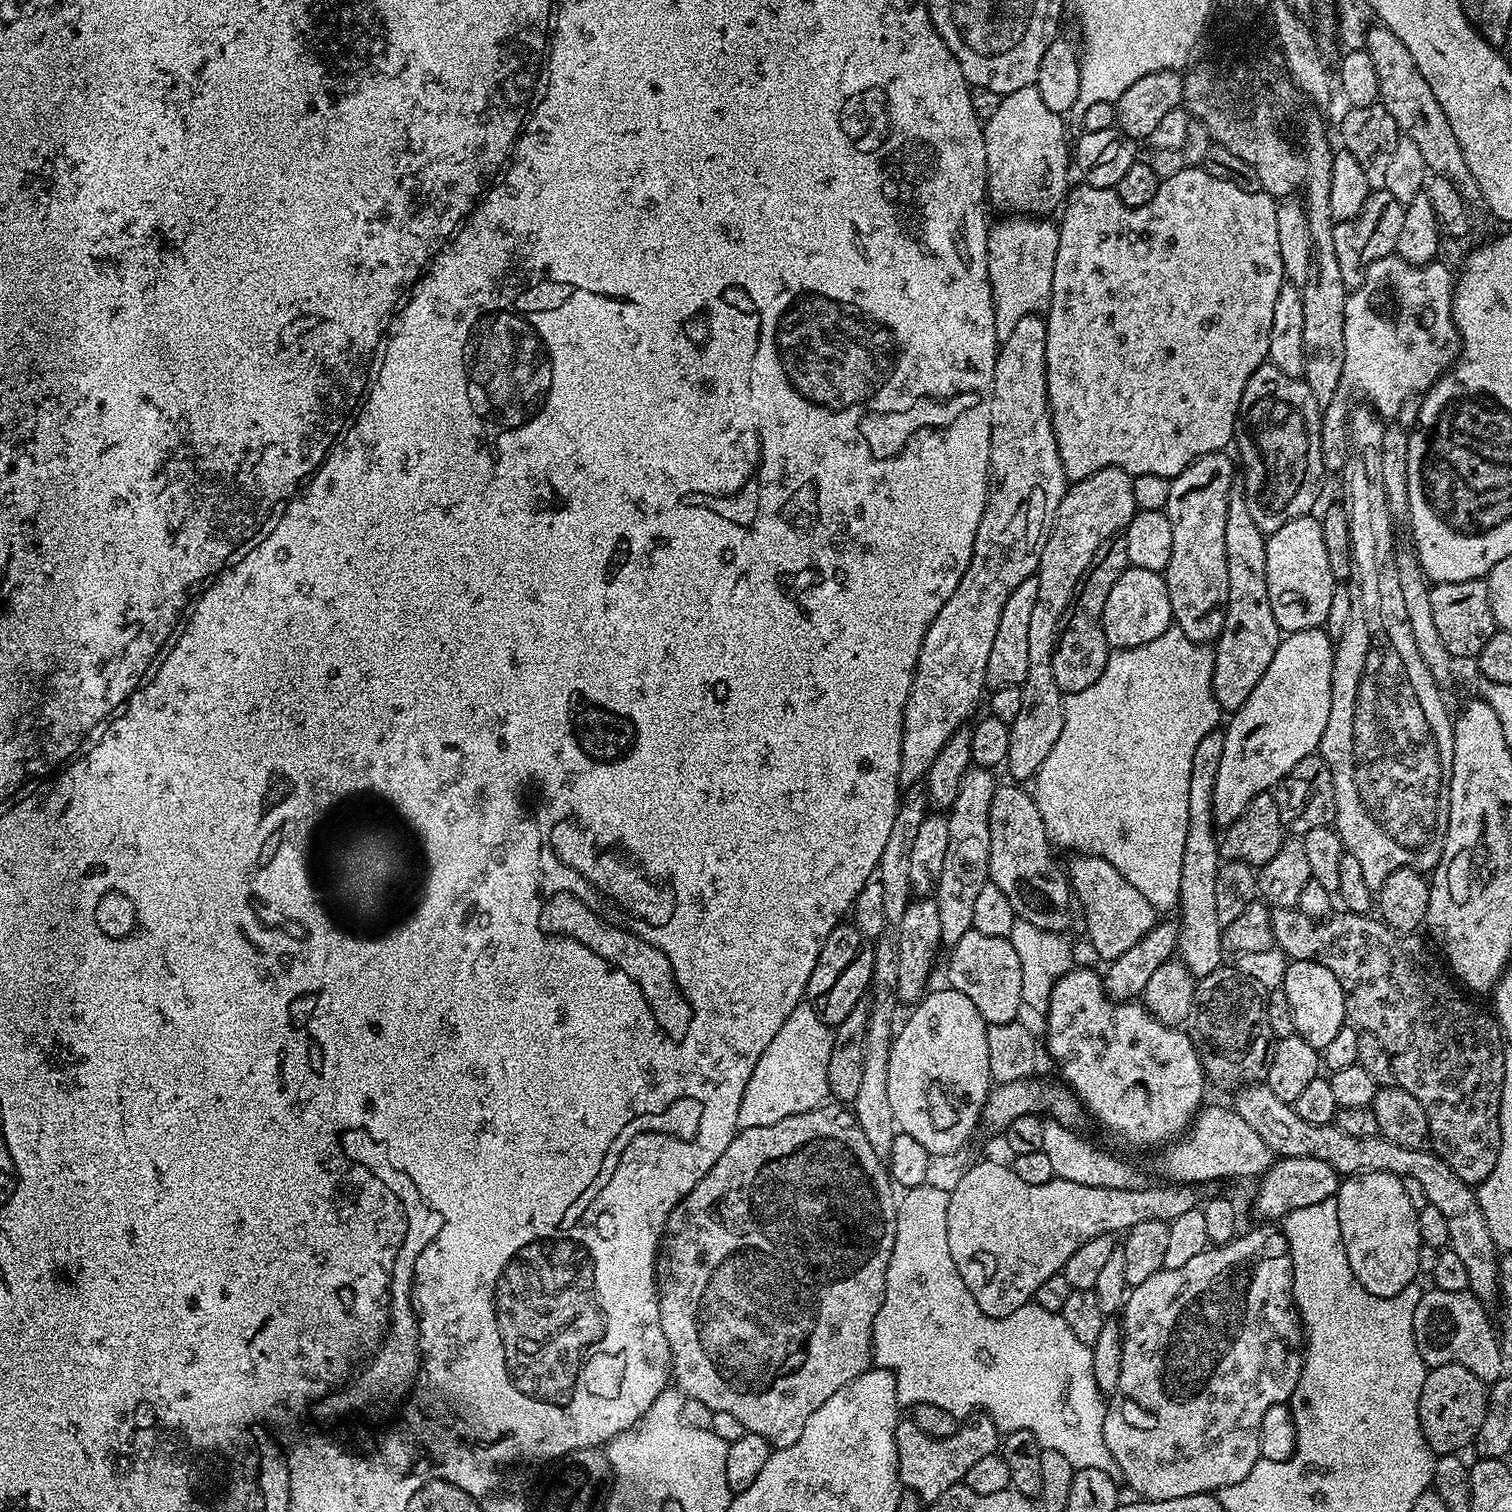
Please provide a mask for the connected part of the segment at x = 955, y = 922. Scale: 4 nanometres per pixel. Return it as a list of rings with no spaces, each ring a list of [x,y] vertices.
[[[975,766],[968,769],[962,782],[962,790],[958,790],[958,798],[954,798],[950,811],[947,813],[950,826],[950,846],[946,846],[946,862],[942,862],[942,874],[936,884],[934,899],[938,902],[938,919],[942,926],[942,945],[951,946],[973,928],[974,901],[982,891],[982,886],[989,883],[988,863],[990,862],[990,802],[996,793],[998,780],[987,768]]]

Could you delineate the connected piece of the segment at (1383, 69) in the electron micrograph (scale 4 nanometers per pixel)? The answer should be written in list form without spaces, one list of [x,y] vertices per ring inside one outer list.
[[[1372,26],[1364,36],[1364,48],[1370,54],[1370,62],[1374,62],[1374,70],[1378,74],[1379,104],[1390,110],[1390,118],[1394,118],[1406,139],[1418,146],[1429,173],[1450,178],[1465,202],[1479,205],[1478,182],[1474,182],[1474,174],[1470,174],[1470,166],[1466,166],[1466,158],[1462,158],[1462,146],[1458,146],[1458,138],[1454,138],[1454,130],[1450,130],[1450,122],[1442,106],[1438,106],[1434,90],[1430,90],[1418,66],[1414,66],[1414,58],[1410,50],[1406,50],[1402,38],[1386,27]]]

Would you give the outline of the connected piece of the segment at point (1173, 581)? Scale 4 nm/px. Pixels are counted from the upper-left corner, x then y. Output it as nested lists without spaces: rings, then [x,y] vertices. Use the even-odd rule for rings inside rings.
[[[1227,451],[1211,452],[1202,458],[1198,458],[1190,466],[1186,466],[1186,470],[1182,470],[1182,474],[1171,477],[1170,502],[1168,503],[1166,511],[1170,518],[1170,531],[1174,534],[1174,546],[1170,549],[1170,562],[1162,575],[1166,582],[1166,590],[1170,594],[1170,606],[1172,607],[1172,618],[1175,627],[1180,628],[1182,634],[1186,634],[1186,638],[1190,638],[1195,644],[1211,645],[1215,642],[1216,639],[1220,637],[1222,622],[1226,618],[1224,605],[1228,602],[1228,591],[1230,590],[1230,570],[1226,570],[1226,506],[1228,505],[1230,490],[1234,483],[1234,477],[1232,477],[1232,464],[1234,468],[1234,460],[1231,460],[1228,455],[1229,453]]]

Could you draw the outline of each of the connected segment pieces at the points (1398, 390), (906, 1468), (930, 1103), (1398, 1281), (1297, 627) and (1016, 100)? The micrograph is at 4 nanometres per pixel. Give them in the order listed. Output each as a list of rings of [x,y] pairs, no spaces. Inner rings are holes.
[[[1398,255],[1378,258],[1366,270],[1362,286],[1349,295],[1344,311],[1344,359],[1343,383],[1356,392],[1372,392],[1371,403],[1380,404],[1381,417],[1395,418],[1399,407],[1412,393],[1423,394],[1432,383],[1451,369],[1460,355],[1460,332],[1452,317],[1452,293],[1454,272],[1441,262],[1411,264]]]
[[[911,1418],[901,1419],[900,1425],[896,1427],[900,1483],[907,1491],[917,1492],[925,1502],[937,1500],[942,1493],[950,1490],[950,1486],[963,1481],[966,1470],[970,1470],[974,1462],[993,1455],[1001,1444],[1001,1433],[995,1422],[987,1418],[969,1419],[961,1423],[959,1430],[950,1438],[941,1440],[931,1440],[922,1434],[922,1430],[918,1430]]]
[[[943,986],[935,992],[929,991],[919,1004],[911,1009],[908,1021],[899,1025],[890,1050],[890,1066],[886,1086],[890,1093],[890,1110],[894,1110],[897,1129],[910,1138],[916,1139],[920,1145],[934,1158],[952,1156],[972,1136],[976,1124],[981,1123],[984,1115],[984,1103],[988,1093],[994,1087],[990,1074],[990,1053],[986,1050],[986,1034],[988,1025],[984,1023],[982,1014],[966,998],[966,994],[958,994],[950,986]]]
[[[1359,1172],[1357,1176],[1341,1179],[1340,1188],[1334,1197],[1338,1206],[1338,1226],[1342,1234],[1342,1242],[1346,1250],[1346,1258],[1350,1262],[1350,1270],[1360,1285],[1375,1296],[1399,1297],[1400,1292],[1412,1279],[1418,1276],[1418,1250],[1420,1235],[1418,1234],[1417,1209],[1410,1206],[1410,1198],[1406,1195],[1406,1186],[1401,1177],[1389,1172]]]
[[[1312,514],[1294,518],[1271,532],[1267,541],[1266,590],[1270,594],[1270,610],[1274,610],[1274,622],[1278,622],[1281,633],[1324,628],[1338,581],[1330,574],[1319,519]]]
[[[1035,86],[1001,96],[998,111],[982,124],[988,184],[986,200],[991,207],[993,205],[1004,214],[1052,214],[1048,212],[1055,213],[1065,203],[1070,191],[1070,136],[1068,140],[1064,133],[1064,120],[1061,113],[1050,110],[1050,106],[1042,102],[1042,94],[1038,94]]]

